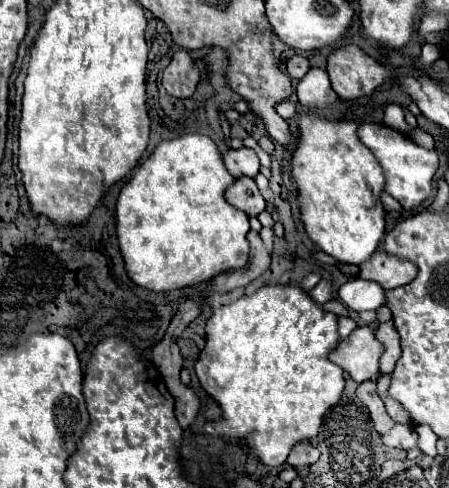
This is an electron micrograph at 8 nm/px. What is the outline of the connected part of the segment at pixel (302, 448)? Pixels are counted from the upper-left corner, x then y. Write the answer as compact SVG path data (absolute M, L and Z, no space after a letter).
M300 441L292 447L292 453L288 455L288 463L296 469L304 469L304 467L316 463L318 457L320 457L320 451L314 445L310 445L308 441Z

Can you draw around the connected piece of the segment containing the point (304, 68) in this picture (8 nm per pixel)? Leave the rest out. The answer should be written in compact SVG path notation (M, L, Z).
M294 55L292 59L288 59L286 69L288 69L288 75L290 75L292 79L298 79L298 81L300 81L300 79L308 73L310 65L308 65L308 59L306 59L306 57L302 57L302 55Z

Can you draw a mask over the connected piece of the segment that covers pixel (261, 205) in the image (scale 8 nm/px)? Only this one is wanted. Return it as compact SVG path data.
M250 177L236 179L236 183L226 191L226 201L230 201L230 205L242 209L250 217L256 217L260 211L266 209L266 201L258 191L254 179Z

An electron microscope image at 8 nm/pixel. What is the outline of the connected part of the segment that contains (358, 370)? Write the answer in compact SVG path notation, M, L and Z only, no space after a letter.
M364 325L354 329L348 339L342 339L340 345L330 353L330 361L340 365L356 383L374 379L380 373L380 357L384 345L376 339L372 327Z

